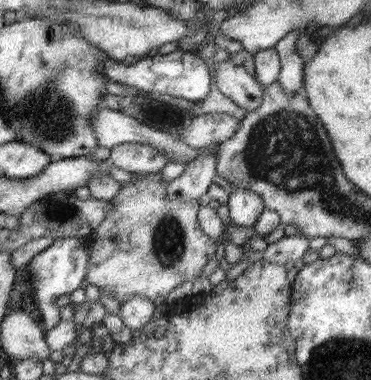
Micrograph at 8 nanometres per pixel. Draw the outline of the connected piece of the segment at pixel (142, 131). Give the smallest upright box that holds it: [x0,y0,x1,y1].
[92,106,204,165]

